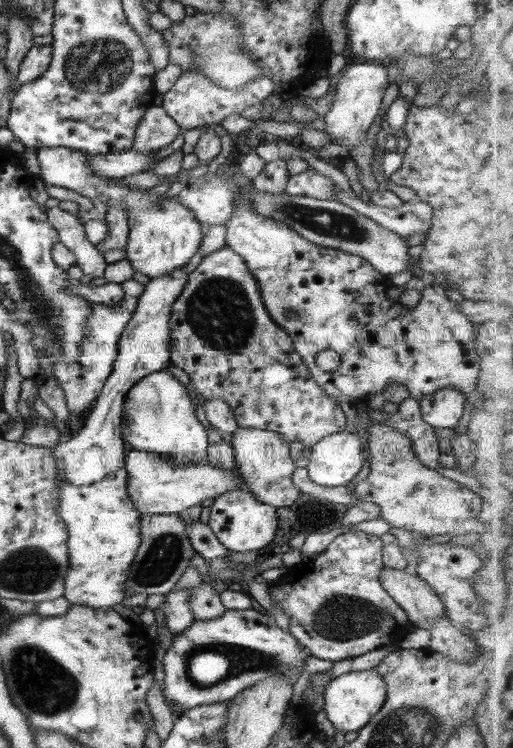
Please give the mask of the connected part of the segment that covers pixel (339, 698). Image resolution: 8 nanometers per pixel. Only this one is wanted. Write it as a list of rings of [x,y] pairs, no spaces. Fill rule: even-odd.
[[[376,670],[350,672],[332,679],[323,691],[324,708],[327,718],[336,730],[359,731],[366,726],[386,702],[387,689],[383,676]]]

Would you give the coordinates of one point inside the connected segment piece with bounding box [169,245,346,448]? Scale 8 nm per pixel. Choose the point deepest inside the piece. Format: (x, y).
(220, 333)

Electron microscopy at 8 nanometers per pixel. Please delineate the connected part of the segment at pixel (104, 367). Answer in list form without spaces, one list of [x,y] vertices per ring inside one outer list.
[[[133,278],[122,282],[124,296],[116,306],[91,303],[91,313],[83,324],[83,337],[79,342],[80,354],[75,361],[52,363],[52,374],[54,374],[60,388],[64,390],[66,407],[75,415],[84,416],[92,408],[98,399],[100,391],[106,379],[112,372],[119,349],[119,340],[125,331],[128,321],[132,318],[139,296],[144,292],[145,286]]]

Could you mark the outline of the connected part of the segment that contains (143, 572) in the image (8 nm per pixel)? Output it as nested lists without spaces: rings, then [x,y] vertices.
[[[144,513],[141,515],[140,538],[142,538],[142,543],[129,568],[129,577],[126,580],[128,595],[165,594],[172,590],[195,554],[184,525],[185,522],[177,514]]]

